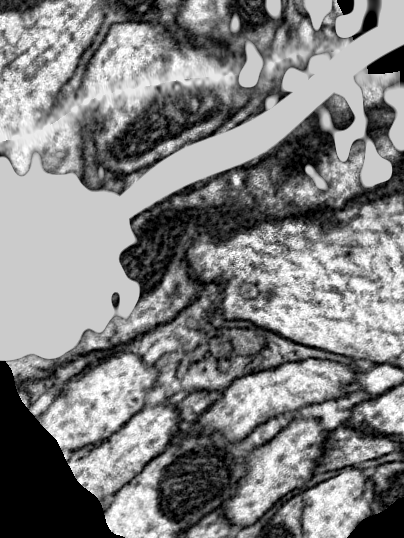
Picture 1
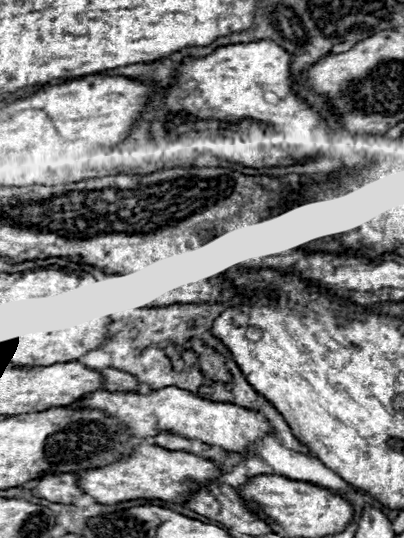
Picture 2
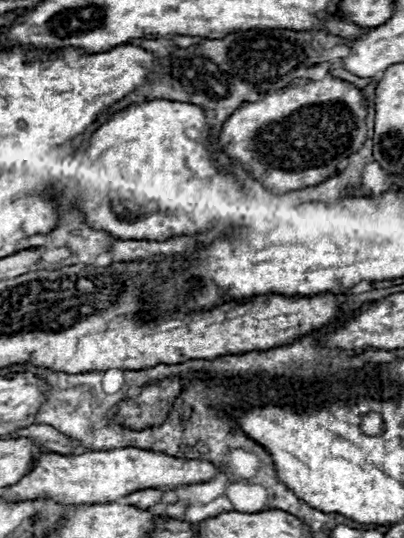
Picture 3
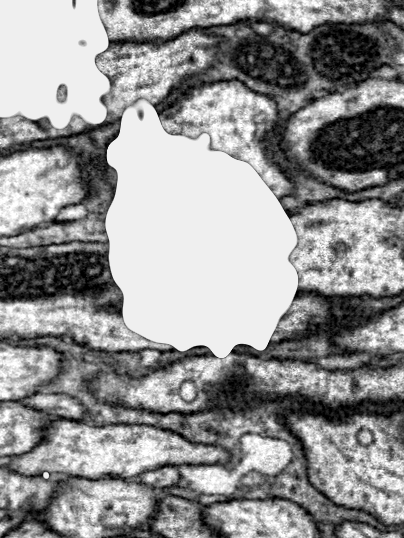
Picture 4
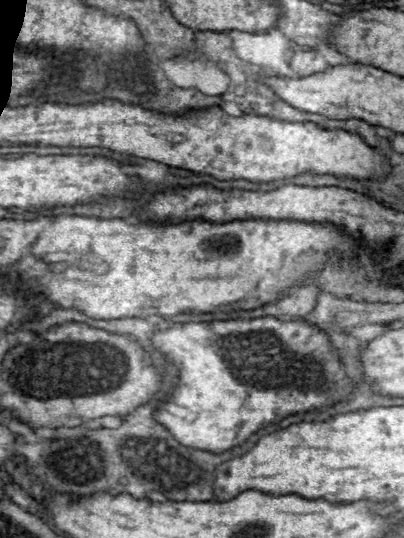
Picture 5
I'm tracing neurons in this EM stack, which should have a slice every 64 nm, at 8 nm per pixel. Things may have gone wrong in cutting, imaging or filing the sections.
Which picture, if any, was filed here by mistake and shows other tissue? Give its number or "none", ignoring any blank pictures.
none

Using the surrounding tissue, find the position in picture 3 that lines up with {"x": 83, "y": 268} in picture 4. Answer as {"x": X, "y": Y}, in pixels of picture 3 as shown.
{"x": 41, "y": 298}

